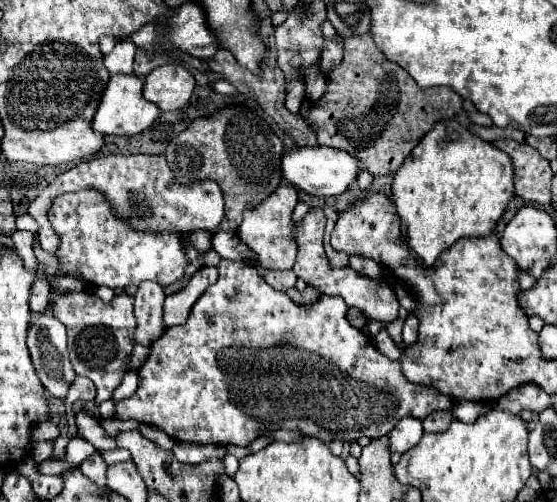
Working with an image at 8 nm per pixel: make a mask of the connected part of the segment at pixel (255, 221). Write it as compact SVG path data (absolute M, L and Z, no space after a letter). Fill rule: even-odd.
M281 184L265 200L245 208L243 222L237 230L237 236L253 252L257 252L257 258L253 260L253 266L265 268L265 270L271 270L271 268L287 270L287 268L293 266L295 254L297 254L297 244L293 242L293 234L291 234L291 216L293 216L293 210L297 206L297 200L299 200L297 190L293 186Z

